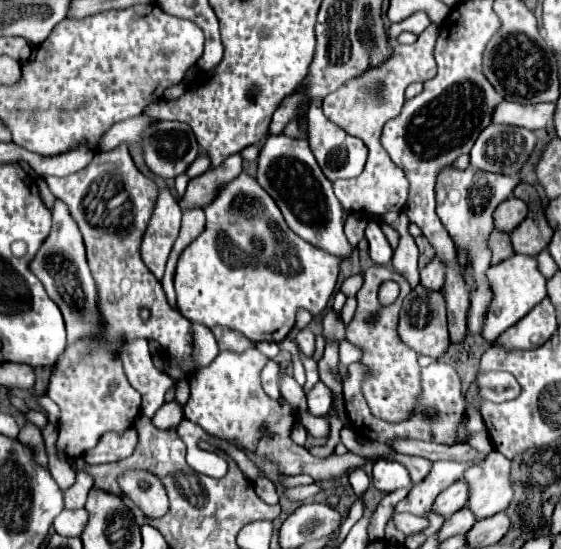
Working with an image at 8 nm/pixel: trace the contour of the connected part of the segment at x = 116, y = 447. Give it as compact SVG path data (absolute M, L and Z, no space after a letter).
M134 428L126 430L120 436L106 434L96 448L84 452L84 460L90 464L108 464L108 462L124 460L134 452L136 442L138 442L138 432Z

